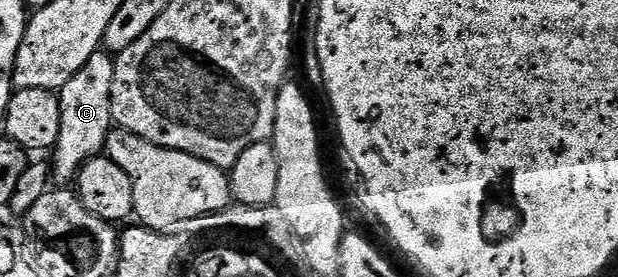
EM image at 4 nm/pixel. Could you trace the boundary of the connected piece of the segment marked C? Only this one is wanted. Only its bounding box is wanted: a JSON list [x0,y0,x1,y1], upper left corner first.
[50,50,115,185]

